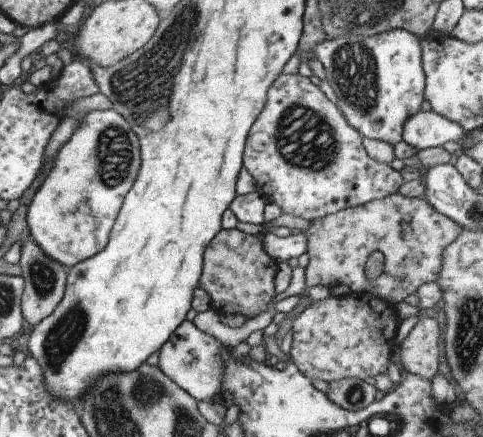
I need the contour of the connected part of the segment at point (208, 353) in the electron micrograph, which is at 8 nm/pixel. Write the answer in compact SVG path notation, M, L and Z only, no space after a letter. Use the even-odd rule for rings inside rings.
M185 320L158 350L157 367L196 401L214 400L215 394L219 394L225 368L222 360L223 349L225 346L221 345L216 338L202 333L193 326L192 322Z

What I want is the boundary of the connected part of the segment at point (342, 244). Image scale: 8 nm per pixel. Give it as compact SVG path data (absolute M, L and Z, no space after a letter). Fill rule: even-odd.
M401 193L388 194L380 199L373 199L356 207L347 207L332 215L325 215L310 221L311 226L304 231L307 237L306 253L308 264L304 269L306 288L322 284L330 288L343 284L350 292L373 293L390 304L403 301L409 294L416 294L422 285L435 282L442 267L443 249L455 240L462 231L460 224L433 210L425 199L406 197ZM373 252L380 252L384 258L382 273L376 278L364 277L364 264Z

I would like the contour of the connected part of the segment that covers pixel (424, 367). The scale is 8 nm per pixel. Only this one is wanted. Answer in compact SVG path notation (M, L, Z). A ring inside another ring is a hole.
M425 317L418 321L398 347L402 369L431 380L439 364L439 322Z

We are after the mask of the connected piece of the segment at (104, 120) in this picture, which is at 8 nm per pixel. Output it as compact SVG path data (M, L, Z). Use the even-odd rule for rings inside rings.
M113 109L89 112L55 156L49 174L31 199L26 212L29 238L55 262L69 269L74 264L96 255L107 244L109 230L113 226L121 200L131 188L139 168L139 144L127 122Z

